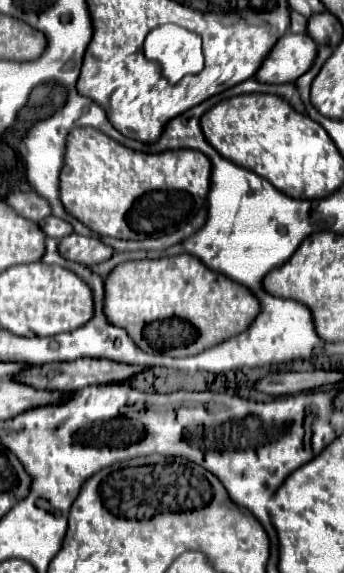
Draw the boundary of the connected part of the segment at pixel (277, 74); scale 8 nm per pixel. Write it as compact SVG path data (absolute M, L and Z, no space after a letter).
M286 33L266 55L254 79L260 83L294 83L310 69L314 57L316 43L308 35Z

